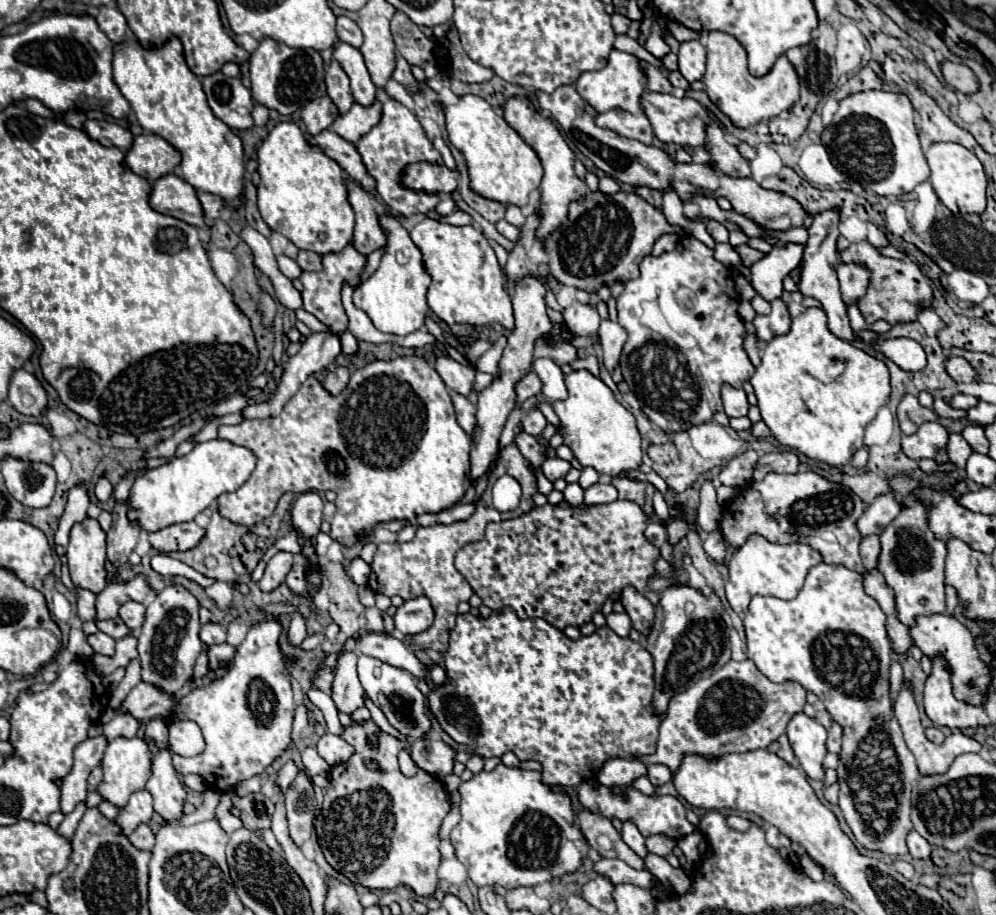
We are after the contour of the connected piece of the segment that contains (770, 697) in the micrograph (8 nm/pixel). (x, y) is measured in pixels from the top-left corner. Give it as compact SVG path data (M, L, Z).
M750 659L730 661L712 677L700 679L670 701L668 713L660 723L658 749L638 761L644 765L662 763L670 771L678 771L686 755L718 759L730 753L766 749L786 731L792 715L800 713L804 705L806 691L800 683L786 681L778 685L762 675Z

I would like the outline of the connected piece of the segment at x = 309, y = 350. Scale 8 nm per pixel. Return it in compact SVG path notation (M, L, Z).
M312 333L308 339L304 339L300 351L298 351L294 357L290 357L290 359L286 359L286 361L282 363L282 369L284 369L284 371L282 371L280 383L278 383L276 391L272 393L272 397L266 399L266 401L262 401L262 403L246 405L246 407L242 409L242 417L244 417L244 419L266 419L266 417L278 415L278 413L282 411L282 407L288 403L288 399L290 399L290 397L298 391L298 387L306 381L306 377L310 377L312 373L322 371L322 367L326 369L326 367L338 357L338 353L340 353L340 339L338 339L336 335L330 335L330 333Z

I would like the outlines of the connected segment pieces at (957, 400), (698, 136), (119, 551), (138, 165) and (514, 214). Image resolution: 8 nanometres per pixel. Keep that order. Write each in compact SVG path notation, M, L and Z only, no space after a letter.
M958 393L958 395L954 395L948 403L950 403L950 407L954 407L954 409L970 409L970 407L976 407L976 405L978 405L978 399L972 397L972 395L962 395L962 393Z
M646 91L640 99L642 103L642 111L646 113L654 135L662 141L662 143L678 143L678 145L688 145L688 147L702 147L704 145L704 135L706 135L706 121L702 117L698 117L698 111L706 115L706 109L696 103L690 97L674 97L670 93L652 93Z
M128 499L124 503L118 503L114 507L114 523L108 531L106 547L108 547L108 559L120 569L118 581L126 581L130 577L130 553L134 551L138 537L140 537L138 523L130 523L128 519Z
M142 133L134 135L134 141L124 153L122 163L136 175L148 181L156 181L158 177L168 175L178 167L180 153L162 137L154 133Z
M506 205L506 217L504 217L508 223L516 225L516 227L522 227L526 223L524 215L520 213L520 209L516 205Z

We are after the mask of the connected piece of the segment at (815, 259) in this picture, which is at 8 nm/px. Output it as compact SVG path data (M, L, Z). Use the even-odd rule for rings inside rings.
M824 211L820 215L812 217L812 225L808 227L808 241L804 245L804 269L800 275L800 285L798 289L806 297L814 297L822 303L822 309L828 317L828 327L838 339L846 341L858 341L858 335L852 331L848 315L846 315L846 305L840 295L840 285L836 277L836 267L838 267L838 253L836 253L836 239L838 239L838 211Z

